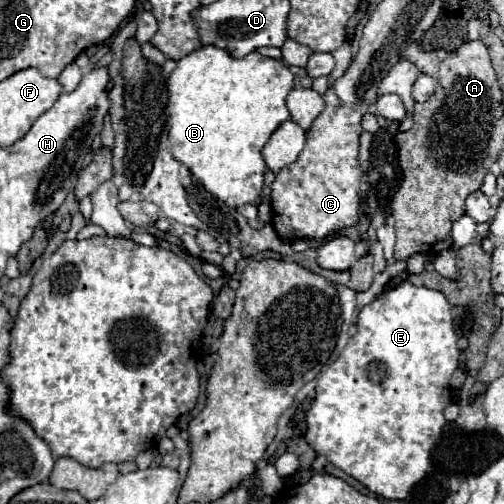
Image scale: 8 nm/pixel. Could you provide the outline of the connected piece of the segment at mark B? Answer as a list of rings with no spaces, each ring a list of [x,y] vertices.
[[[204,45],[176,61],[176,69],[168,77],[166,87],[170,97],[168,139],[172,155],[192,171],[192,175],[206,187],[206,191],[222,199],[226,205],[240,207],[246,203],[254,203],[262,191],[266,171],[266,163],[260,151],[274,129],[278,129],[282,121],[290,119],[290,113],[286,109],[286,95],[294,87],[294,75],[290,73],[290,69],[282,61],[264,57],[258,51],[236,59],[226,53],[226,49]]]

